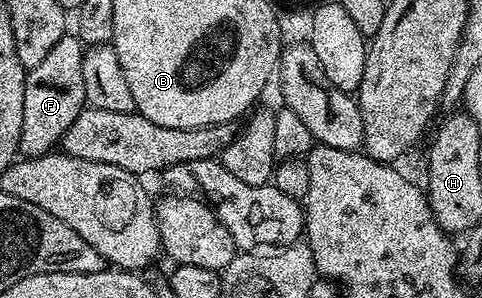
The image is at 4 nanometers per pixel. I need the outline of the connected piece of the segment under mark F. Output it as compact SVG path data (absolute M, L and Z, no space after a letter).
M68 32L53 44L53 48L37 64L27 71L25 80L25 108L21 108L21 140L19 154L25 158L36 158L50 154L62 143L69 124L87 106L85 79L81 76L81 60L85 47L78 33Z

